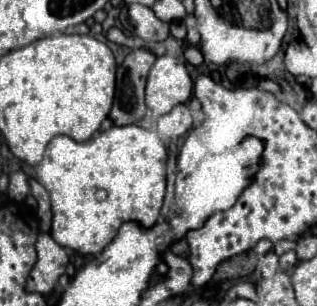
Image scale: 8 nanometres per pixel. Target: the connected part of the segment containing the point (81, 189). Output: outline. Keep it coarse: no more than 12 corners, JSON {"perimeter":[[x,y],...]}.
{"perimeter":[[151,129],[55,137],[35,167],[51,237],[99,255],[151,229],[167,147]]}

